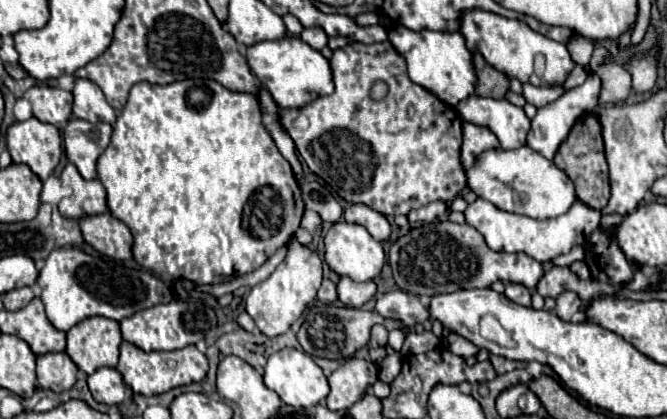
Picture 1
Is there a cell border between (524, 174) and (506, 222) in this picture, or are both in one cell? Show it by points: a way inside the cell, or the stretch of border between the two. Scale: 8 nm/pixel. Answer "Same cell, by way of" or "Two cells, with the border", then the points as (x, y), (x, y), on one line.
Two cells, with the border (478, 196), (490, 201), (503, 211), (527, 215), (527, 217), (540, 220), (564, 215), (573, 206), (573, 203), (578, 200)

